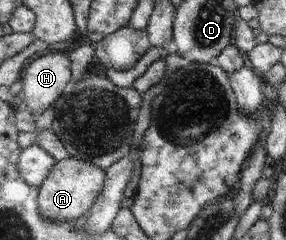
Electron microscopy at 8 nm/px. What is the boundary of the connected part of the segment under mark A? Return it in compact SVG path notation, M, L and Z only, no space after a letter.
M77 157L57 160L49 177L40 187L39 213L43 217L57 222L75 221L75 219L83 217L85 213L90 213L94 208L95 202L103 191L106 177L106 170L89 161L83 161Z

